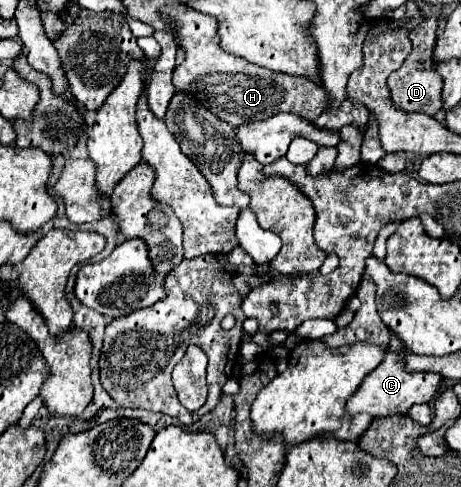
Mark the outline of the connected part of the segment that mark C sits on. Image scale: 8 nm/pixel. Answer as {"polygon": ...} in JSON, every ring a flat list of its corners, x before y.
{"polygon":[[391,331,391,347,387,349,387,355,383,359,383,363,369,373,361,387,357,389,357,393,349,399,349,413,369,413,371,417,383,417,383,415,397,415,397,413,407,413,413,405,417,403,429,403,435,393,441,387,443,377,437,373,415,373,415,371,407,371,405,369,405,347,399,341,399,337]]}

